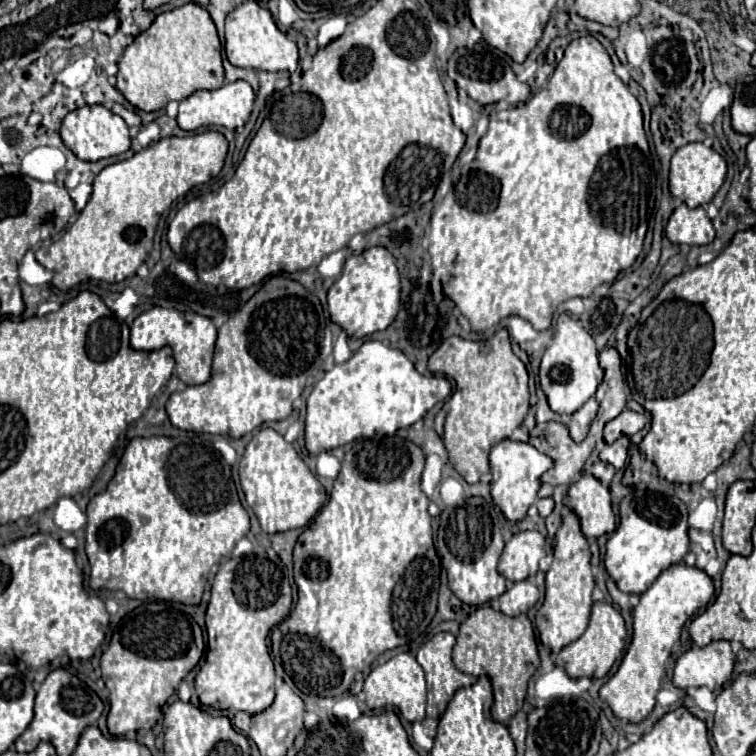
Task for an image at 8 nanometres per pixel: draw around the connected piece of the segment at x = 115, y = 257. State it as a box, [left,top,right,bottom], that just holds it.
[38,130,228,290]

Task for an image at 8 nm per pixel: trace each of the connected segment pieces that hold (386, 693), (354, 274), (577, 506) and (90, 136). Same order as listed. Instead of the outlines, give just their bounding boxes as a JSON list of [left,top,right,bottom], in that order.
[[364,641,426,722],[328,246,400,338],[568,474,616,538],[60,104,130,162]]

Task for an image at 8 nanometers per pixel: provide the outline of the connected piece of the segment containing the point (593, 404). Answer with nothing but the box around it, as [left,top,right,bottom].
[568,398,598,442]

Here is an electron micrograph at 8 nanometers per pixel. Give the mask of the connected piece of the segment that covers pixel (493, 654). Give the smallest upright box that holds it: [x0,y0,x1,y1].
[452,606,540,724]

